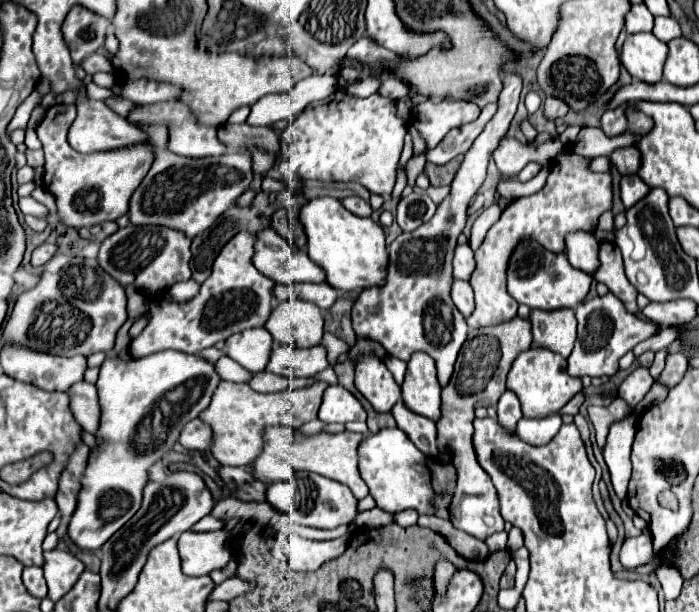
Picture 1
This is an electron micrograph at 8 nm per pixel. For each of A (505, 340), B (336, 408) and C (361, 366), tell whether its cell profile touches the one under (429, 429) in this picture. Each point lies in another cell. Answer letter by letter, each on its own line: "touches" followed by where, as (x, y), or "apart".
A: touches (436, 435)
B: apart
C: touches (393, 404)

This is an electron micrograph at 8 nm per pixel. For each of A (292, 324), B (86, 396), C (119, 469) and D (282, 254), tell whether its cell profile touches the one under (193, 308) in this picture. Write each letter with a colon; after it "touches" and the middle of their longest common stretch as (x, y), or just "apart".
A: touches (269, 316)
B: apart
C: touches (167, 349)
D: touches (255, 266)

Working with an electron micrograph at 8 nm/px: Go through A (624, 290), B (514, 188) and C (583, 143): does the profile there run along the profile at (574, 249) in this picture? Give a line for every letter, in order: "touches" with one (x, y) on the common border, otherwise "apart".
A: touches (597, 258)
B: apart
C: apart

